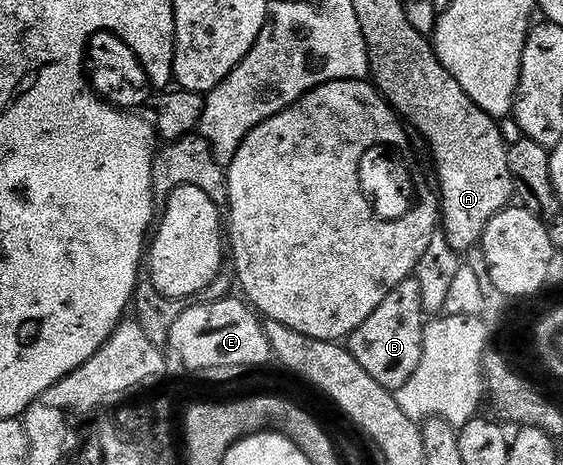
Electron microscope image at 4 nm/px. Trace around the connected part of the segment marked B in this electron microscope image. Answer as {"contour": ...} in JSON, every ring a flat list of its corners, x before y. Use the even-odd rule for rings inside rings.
{"contour":[[413,281,404,282,393,302,382,304,357,331,346,337,345,347,386,388,398,390,402,384,410,385,414,371,421,365,423,350,419,345,419,304,415,304]]}

